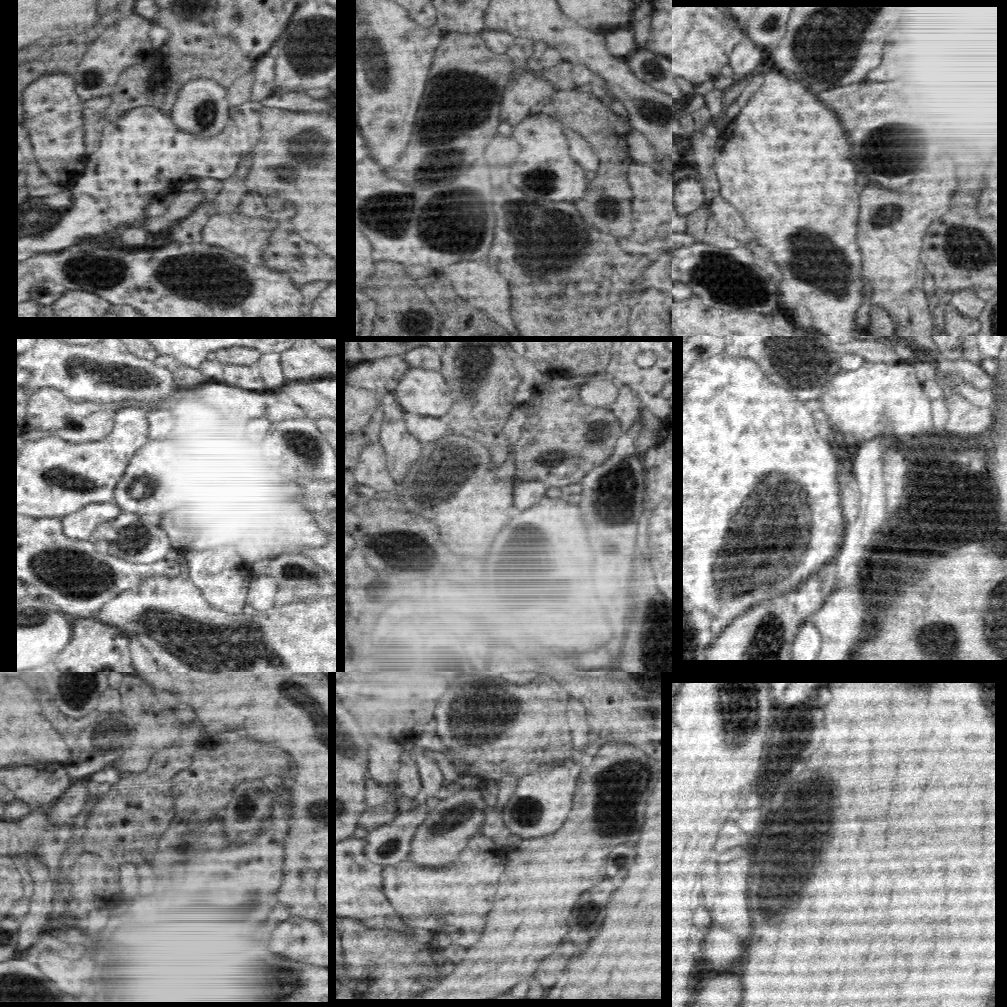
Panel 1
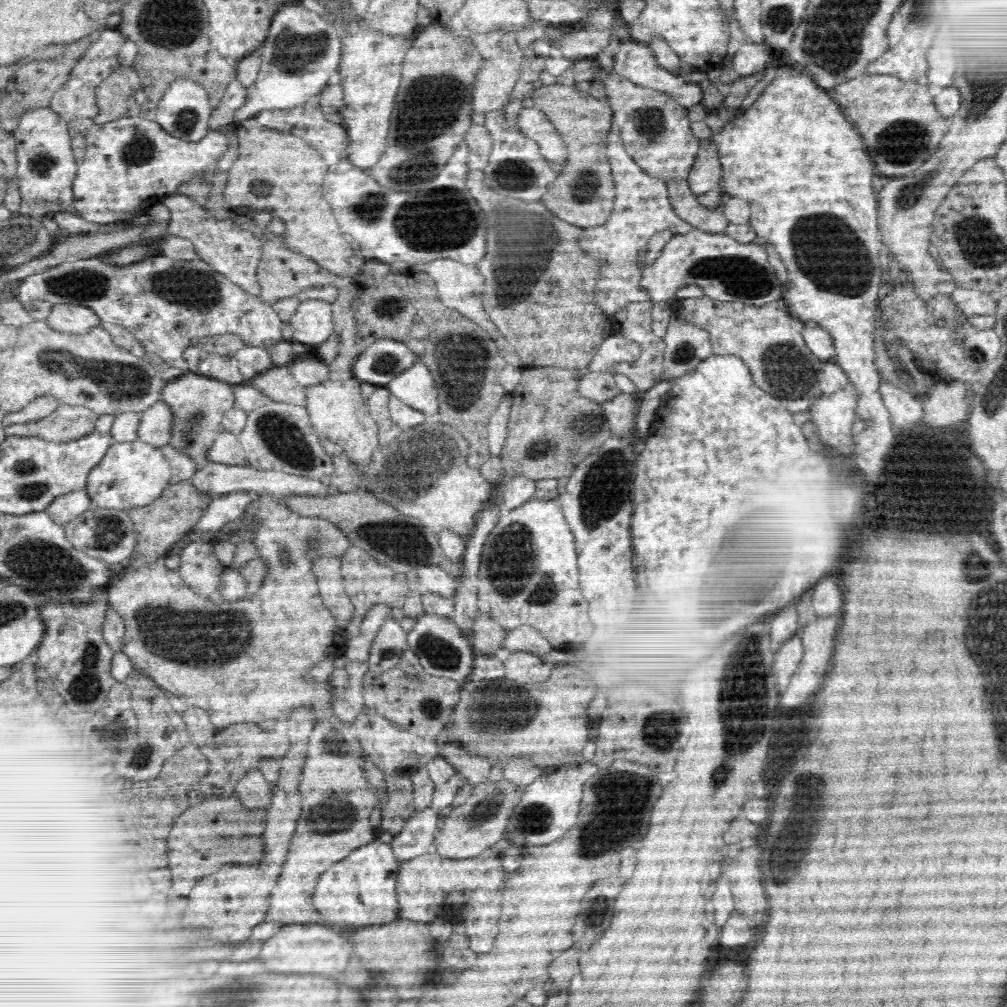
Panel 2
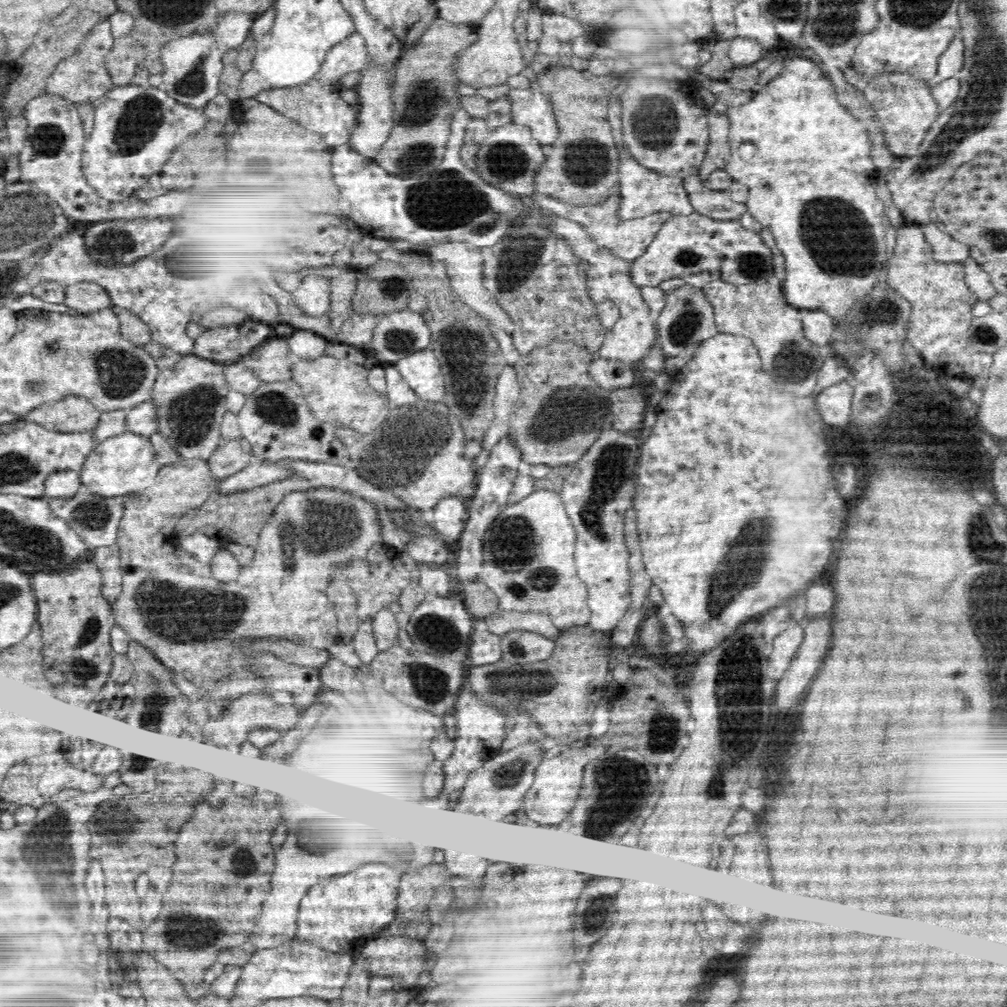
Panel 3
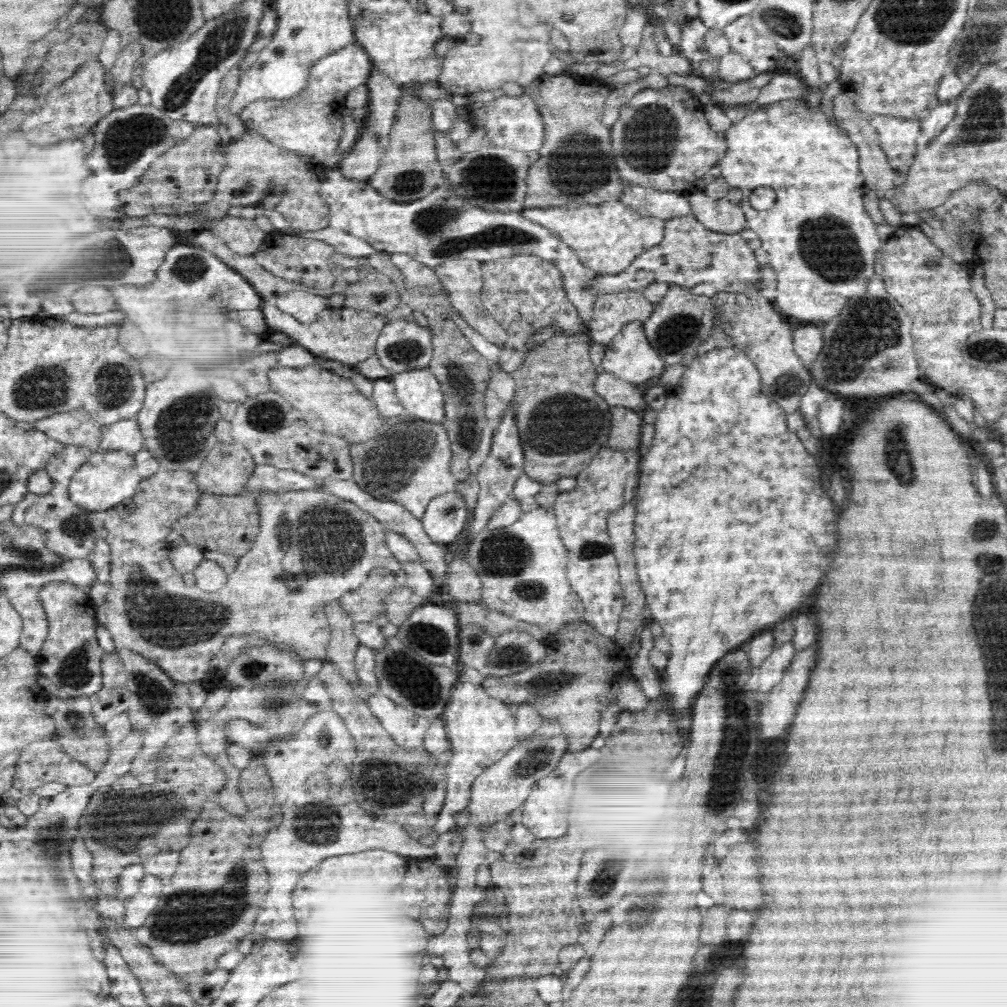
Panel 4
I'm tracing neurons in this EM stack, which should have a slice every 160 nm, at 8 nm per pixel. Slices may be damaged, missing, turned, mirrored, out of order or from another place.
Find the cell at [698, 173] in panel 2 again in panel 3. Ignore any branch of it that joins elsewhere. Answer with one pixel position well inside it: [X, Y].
[717, 156]

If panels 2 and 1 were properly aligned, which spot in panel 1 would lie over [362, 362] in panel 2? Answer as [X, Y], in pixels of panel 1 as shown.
[371, 368]

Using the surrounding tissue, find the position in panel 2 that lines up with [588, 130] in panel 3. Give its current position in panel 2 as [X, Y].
[585, 142]

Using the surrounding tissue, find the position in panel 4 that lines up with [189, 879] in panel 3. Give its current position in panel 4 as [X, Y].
[191, 872]

